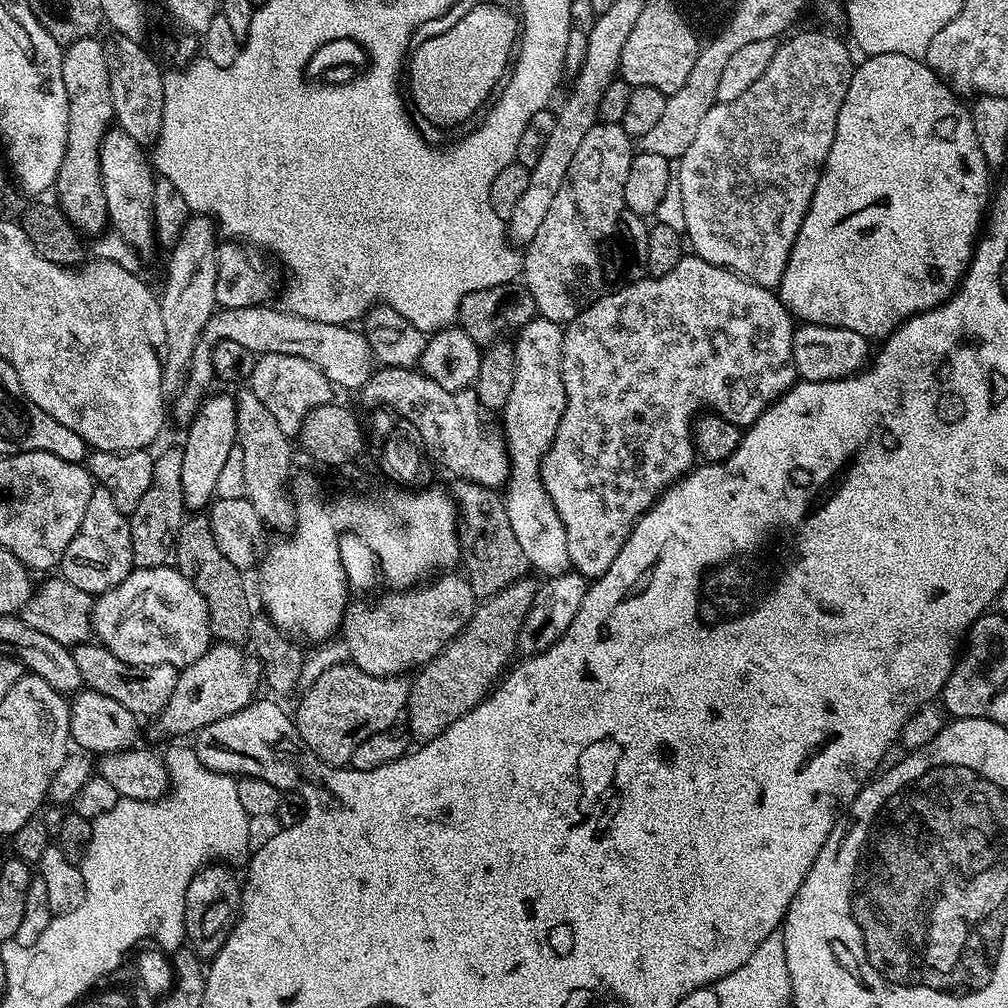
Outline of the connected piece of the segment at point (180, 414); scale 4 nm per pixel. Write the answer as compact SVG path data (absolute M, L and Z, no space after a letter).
M270 304L256 305L254 307L220 308L212 314L203 328L203 334L195 346L192 359L186 372L186 383L175 395L172 408L175 418L182 424L191 423L199 408L204 390L202 388L213 378L212 350L220 341L237 342L250 349L255 354L278 353L286 350L288 346L288 312L284 309L270 307Z

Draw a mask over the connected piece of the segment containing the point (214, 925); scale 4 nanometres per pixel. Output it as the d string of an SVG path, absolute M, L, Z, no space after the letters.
M217 862L210 864L190 882L184 899L184 934L187 943L200 958L211 958L222 950L233 923L240 911L242 884L231 872L231 867Z

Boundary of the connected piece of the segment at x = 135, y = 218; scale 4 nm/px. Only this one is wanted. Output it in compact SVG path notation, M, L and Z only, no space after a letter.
M114 126L103 136L100 143L99 166L109 225L113 233L120 236L137 255L150 253L154 246L156 247L154 222L156 174L143 145L134 142L125 131Z

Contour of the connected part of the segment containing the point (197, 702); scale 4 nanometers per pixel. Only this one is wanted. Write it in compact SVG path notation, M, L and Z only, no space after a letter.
M216 642L192 665L186 665L179 669L174 692L170 694L164 709L158 713L160 728L166 735L176 736L172 738L184 738L187 732L195 734L208 726L210 722L218 722L218 718L226 718L230 714L236 714L238 710L242 710L252 703L257 695L256 687L261 687L262 684L262 669L255 655L248 650L243 652L242 649L240 644Z

